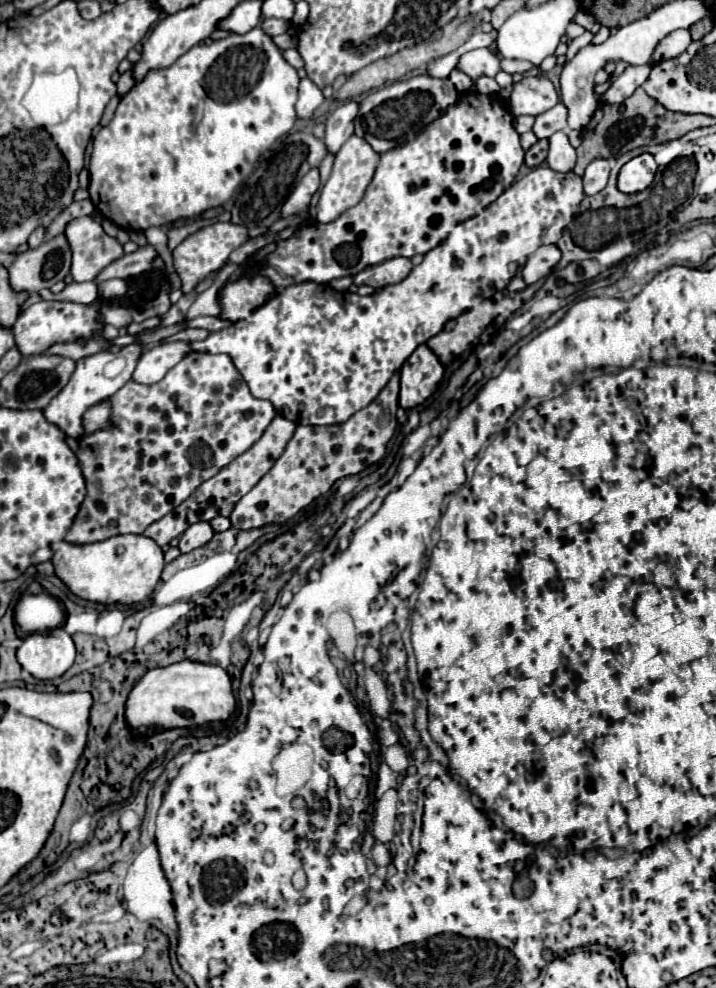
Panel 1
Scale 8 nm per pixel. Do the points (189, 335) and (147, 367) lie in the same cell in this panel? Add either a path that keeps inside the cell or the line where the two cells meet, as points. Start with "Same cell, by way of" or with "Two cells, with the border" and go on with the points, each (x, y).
Two cells, with the border (160, 343), (167, 344), (170, 342), (177, 341), (189, 343)

